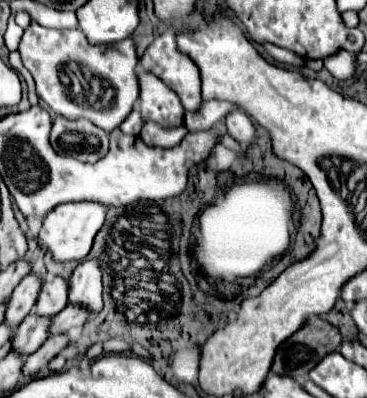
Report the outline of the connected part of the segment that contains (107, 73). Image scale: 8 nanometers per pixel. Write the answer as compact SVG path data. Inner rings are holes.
M31 21L29 27L25 29L23 37L21 37L17 51L23 59L23 65L27 67L27 71L35 79L37 95L51 109L61 109L61 111L55 111L57 115L63 115L63 117L69 117L69 119L85 117L91 123L95 123L97 127L101 127L105 131L113 131L131 113L131 109L135 107L135 101L139 97L139 85L137 85L137 75L135 75L137 55L135 55L133 39L129 37L129 39L117 41L113 45L93 45L93 43L87 41L87 37L83 33L65 33L65 31L69 31L69 29L47 29L47 27L41 27L37 21ZM71 61L85 65L93 75L99 75L107 83L111 83L111 87L115 89L115 97L113 97L113 101L107 109L83 107L83 105L73 103L67 97L65 87L61 87L61 81L59 81L59 67L65 65L65 63L71 63Z

